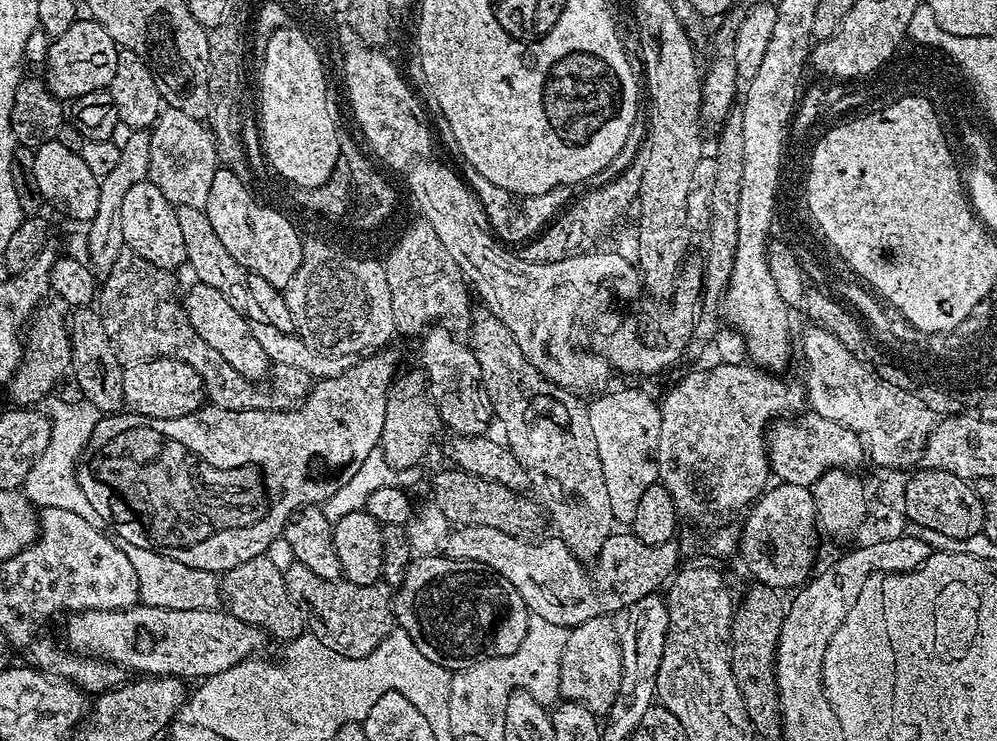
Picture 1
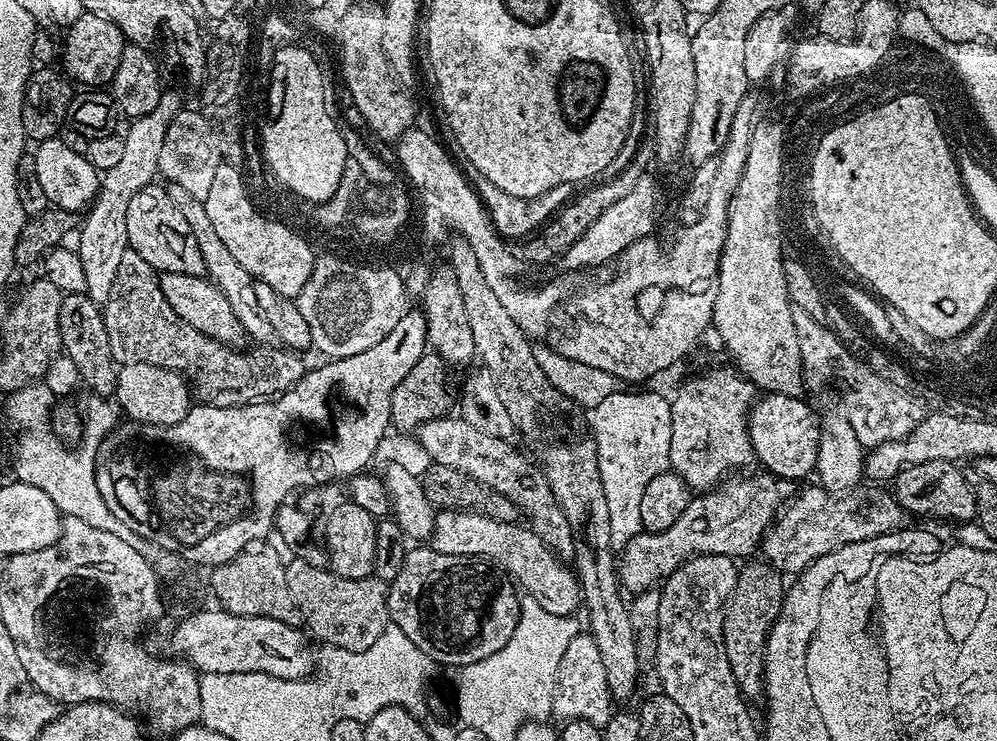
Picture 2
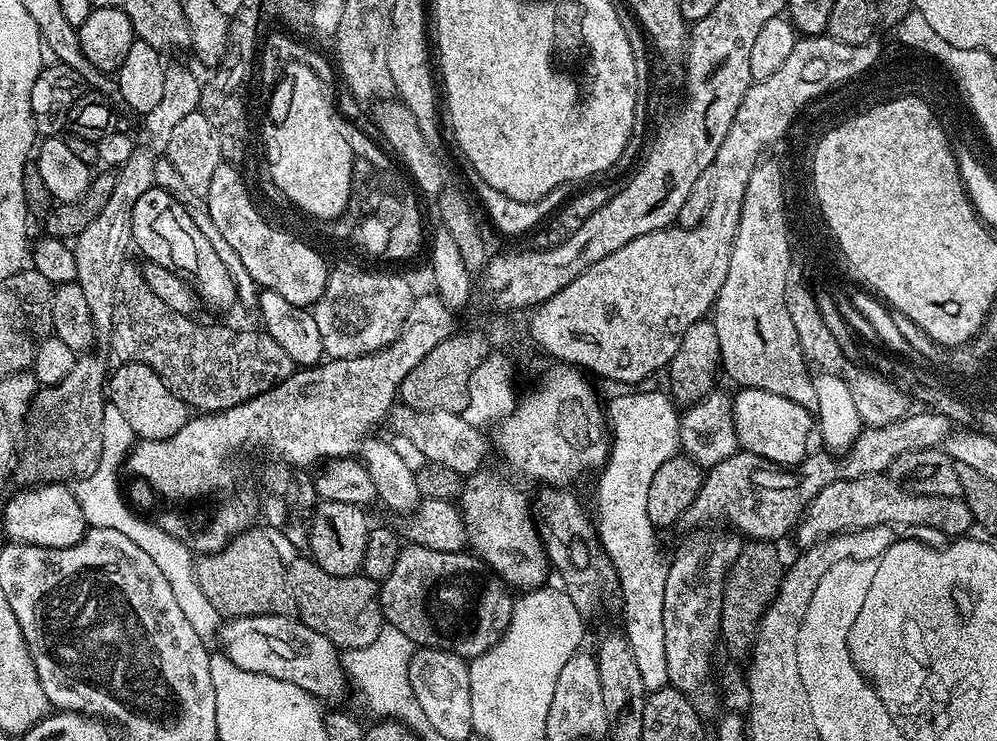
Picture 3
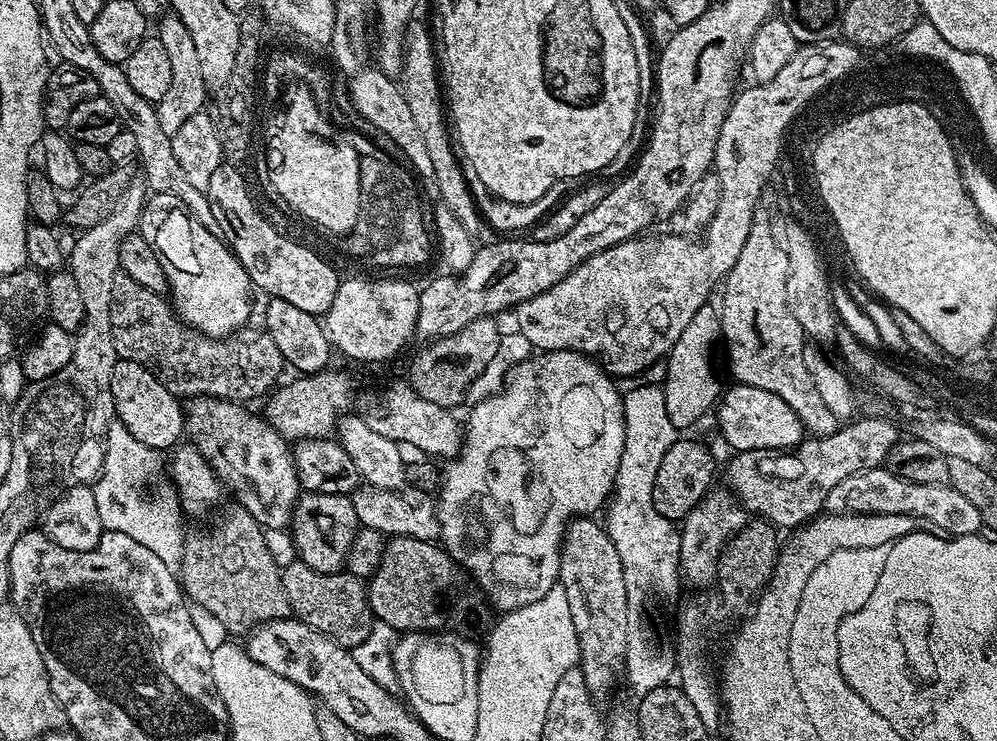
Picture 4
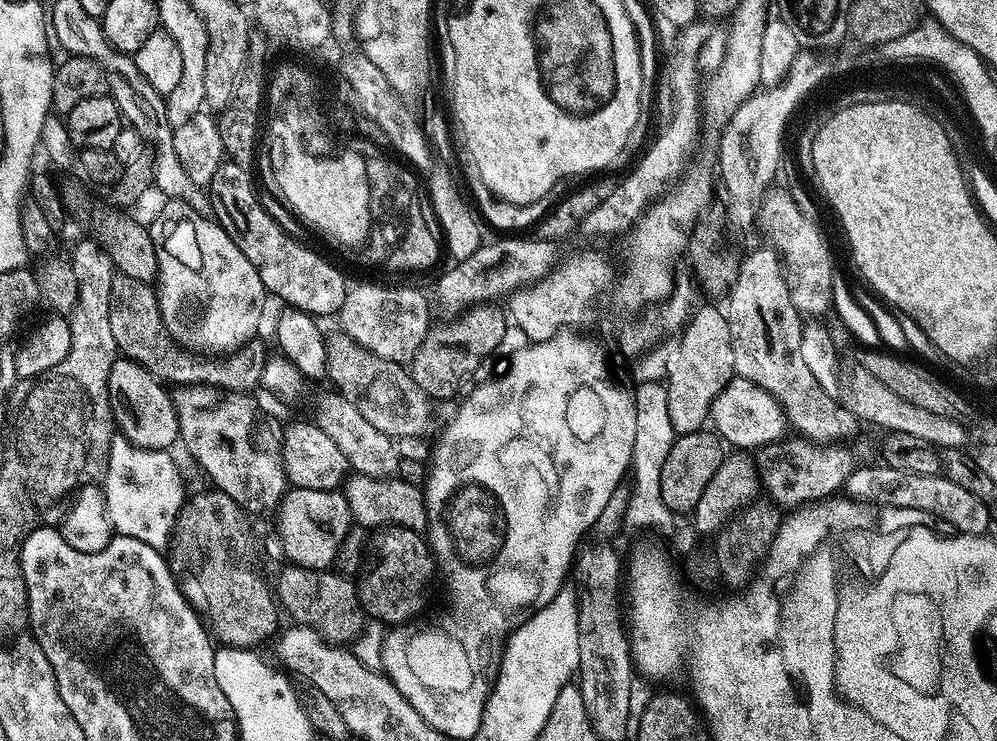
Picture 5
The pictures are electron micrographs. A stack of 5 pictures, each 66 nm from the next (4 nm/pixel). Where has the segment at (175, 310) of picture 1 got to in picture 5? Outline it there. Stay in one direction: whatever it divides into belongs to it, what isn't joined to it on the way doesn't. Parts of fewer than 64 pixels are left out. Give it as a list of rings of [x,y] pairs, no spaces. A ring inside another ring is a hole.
[[[113,275],[110,290],[110,330],[114,330],[114,342],[121,357],[142,364],[157,380],[169,385],[214,384],[217,388],[227,388],[232,392],[251,393],[252,387],[260,384],[266,359],[266,351],[264,352],[264,344],[260,338],[249,340],[243,348],[227,358],[201,358],[170,338],[162,322],[155,287],[152,284],[143,284],[138,278]]]

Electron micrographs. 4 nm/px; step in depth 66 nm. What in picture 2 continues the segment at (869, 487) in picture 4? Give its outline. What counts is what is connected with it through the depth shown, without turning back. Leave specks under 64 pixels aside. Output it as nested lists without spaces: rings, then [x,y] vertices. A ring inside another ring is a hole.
[[[823,486],[804,488],[780,509],[771,528],[762,537],[763,559],[781,574],[805,572],[818,558],[847,544],[895,533],[910,520],[909,513],[884,486],[857,487],[842,493],[828,491]]]

